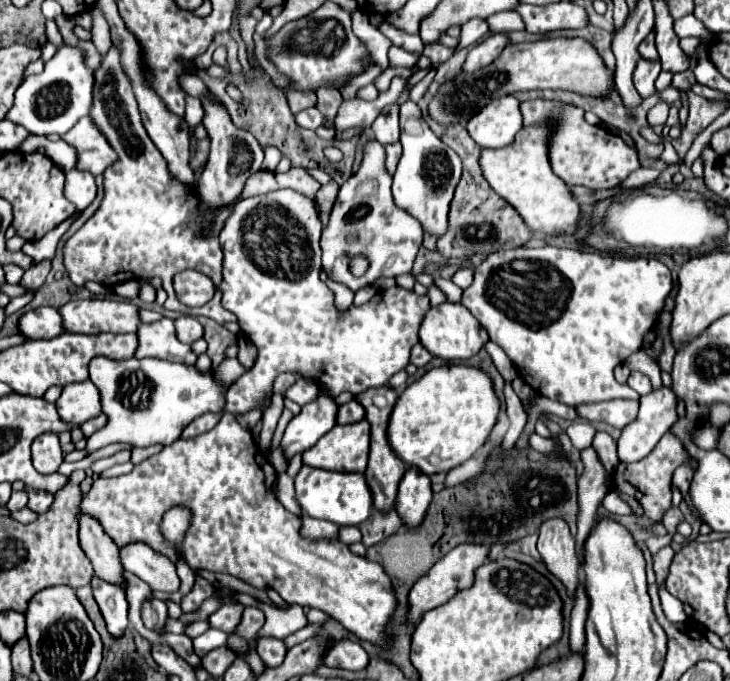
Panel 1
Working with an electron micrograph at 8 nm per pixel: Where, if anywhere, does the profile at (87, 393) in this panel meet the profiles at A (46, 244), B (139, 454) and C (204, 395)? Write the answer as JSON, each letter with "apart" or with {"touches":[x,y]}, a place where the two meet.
{"A":"apart","B":"apart","C":{"touches":[98,392]}}

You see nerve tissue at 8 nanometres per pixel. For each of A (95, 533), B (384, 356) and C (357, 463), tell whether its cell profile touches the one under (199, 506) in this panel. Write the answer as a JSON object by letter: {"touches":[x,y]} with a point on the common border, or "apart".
{"A":{"touches":[102,528]},"B":{"touches":[210,429]},"C":"apart"}

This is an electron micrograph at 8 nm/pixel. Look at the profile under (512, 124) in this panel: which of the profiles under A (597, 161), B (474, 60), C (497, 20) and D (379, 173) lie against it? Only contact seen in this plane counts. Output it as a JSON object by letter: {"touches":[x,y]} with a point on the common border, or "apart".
{"A":{"touches":[521,113]},"B":"apart","C":"apart","D":"apart"}

